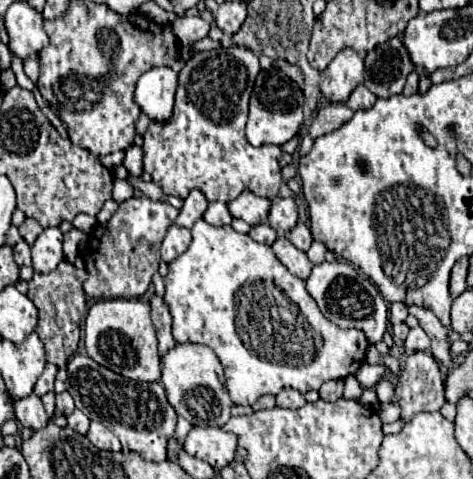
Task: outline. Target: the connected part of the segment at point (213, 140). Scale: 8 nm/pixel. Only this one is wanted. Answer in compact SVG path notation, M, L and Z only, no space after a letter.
M215 48L209 52L199 52L189 58L179 72L179 88L175 92L175 108L173 116L165 124L157 124L153 120L143 134L143 170L151 174L153 182L167 194L177 198L187 198L189 190L197 188L205 194L209 202L221 200L231 202L243 190L251 190L255 196L263 196L273 200L279 194L283 184L279 158L279 146L251 146L245 138L247 124L247 106L249 96L253 92L253 82L259 74L259 58L247 48Z

